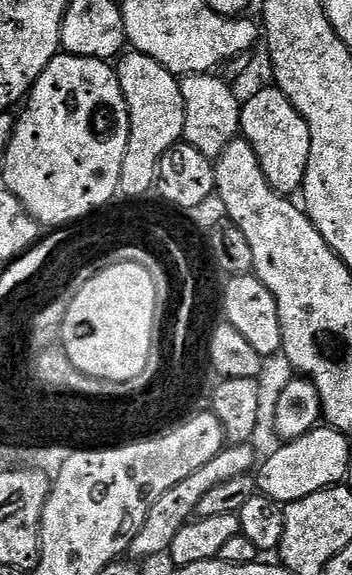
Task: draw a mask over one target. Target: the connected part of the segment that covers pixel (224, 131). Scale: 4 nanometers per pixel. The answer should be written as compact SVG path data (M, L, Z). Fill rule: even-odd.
M208 73L186 76L181 80L185 110L182 139L210 160L221 156L223 150L240 133L242 103L232 90L234 89L230 83Z

